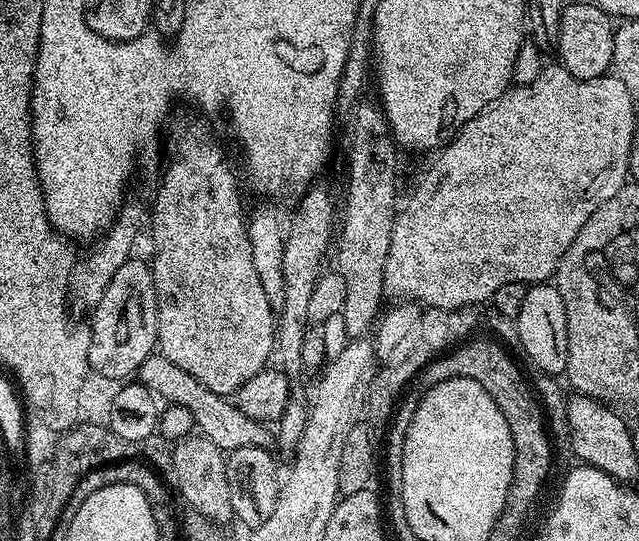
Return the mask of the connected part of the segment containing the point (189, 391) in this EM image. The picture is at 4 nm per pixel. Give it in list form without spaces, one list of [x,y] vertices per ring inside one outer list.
[[[152,354],[145,358],[145,362],[139,367],[137,380],[150,388],[152,393],[157,394],[160,401],[185,406],[185,410],[193,414],[196,429],[225,454],[245,446],[267,448],[272,443],[273,436],[271,432],[267,433],[269,428],[266,423],[259,423],[254,418],[247,417],[228,397],[219,396],[213,390],[209,390],[209,386],[197,382],[193,374],[185,374],[181,366],[173,366],[173,362],[169,362],[169,358],[162,354]]]

